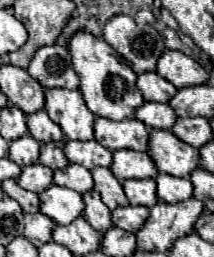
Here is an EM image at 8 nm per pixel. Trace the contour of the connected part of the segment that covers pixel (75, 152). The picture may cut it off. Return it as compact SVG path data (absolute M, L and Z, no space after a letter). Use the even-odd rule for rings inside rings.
M66 141L64 153L70 163L78 163L86 169L112 165L112 153L98 141Z

